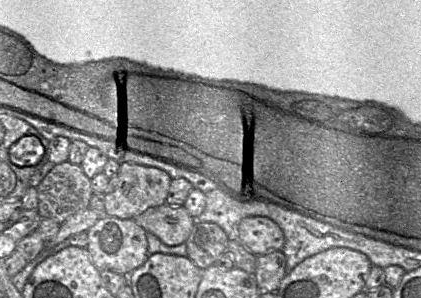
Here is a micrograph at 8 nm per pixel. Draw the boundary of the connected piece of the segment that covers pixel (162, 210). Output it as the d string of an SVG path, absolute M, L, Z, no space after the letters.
M166 203L148 209L134 220L168 246L185 243L195 224L195 219L183 206Z

